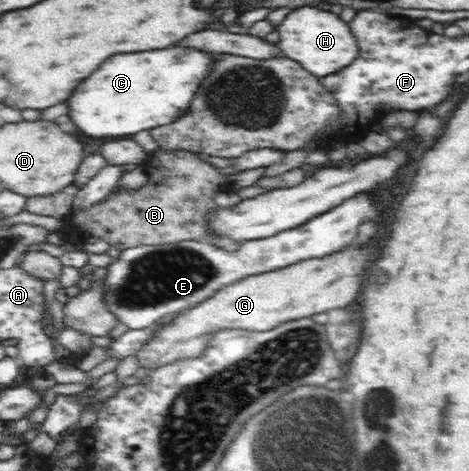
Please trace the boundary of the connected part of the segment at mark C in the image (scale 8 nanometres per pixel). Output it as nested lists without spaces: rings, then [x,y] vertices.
[[[172,45],[160,51],[114,55],[72,91],[72,99],[64,101],[68,106],[68,123],[74,125],[67,127],[86,137],[102,139],[134,136],[139,131],[165,126],[187,111],[199,81],[208,75],[208,67],[210,57],[199,48]]]

